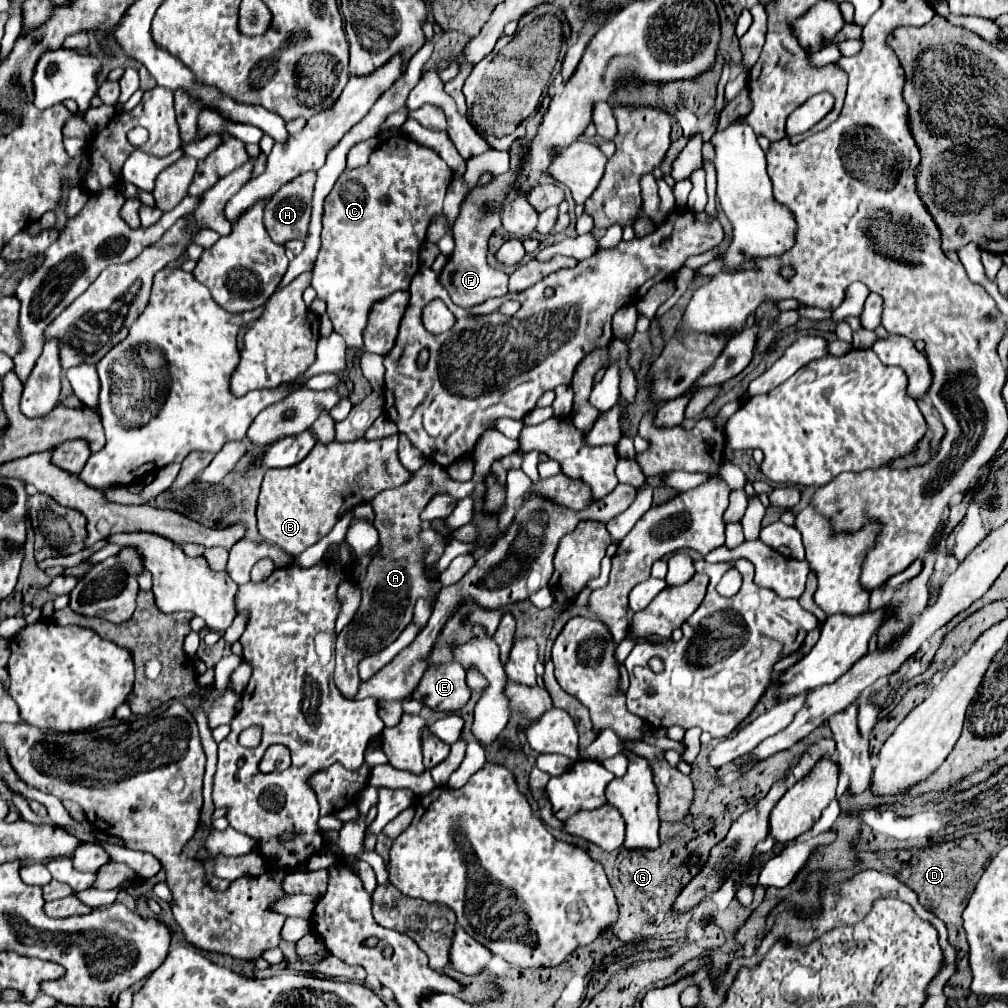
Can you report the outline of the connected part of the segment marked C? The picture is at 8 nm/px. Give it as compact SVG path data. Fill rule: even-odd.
M398 135L380 143L364 167L346 169L342 177L338 177L334 189L324 201L322 247L312 269L312 287L316 289L318 297L326 301L326 313L334 325L334 331L342 335L348 347L362 349L362 333L368 327L370 307L394 291L406 291L410 287L412 277L420 269L418 253L426 241L428 223L436 213L442 211L450 181L452 171L446 161L434 153L434 149L410 141L406 135Z

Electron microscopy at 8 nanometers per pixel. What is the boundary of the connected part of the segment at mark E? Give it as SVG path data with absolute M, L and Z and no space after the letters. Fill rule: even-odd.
M460 663L430 665L414 691L424 703L436 711L458 711L470 699L472 689L466 683L466 669Z

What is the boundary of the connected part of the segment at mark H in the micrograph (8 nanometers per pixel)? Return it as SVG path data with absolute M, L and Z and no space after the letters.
M314 171L302 173L302 177L282 185L266 205L264 221L274 243L286 243L290 239L306 241L312 213L314 181Z

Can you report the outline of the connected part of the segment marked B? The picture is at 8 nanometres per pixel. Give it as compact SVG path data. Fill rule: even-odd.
M396 435L352 443L318 443L296 465L286 469L268 469L258 497L258 533L276 543L292 559L320 541L344 517L346 511L364 503L360 489L366 489L366 501L372 501L384 489L394 489L410 479L398 459Z

